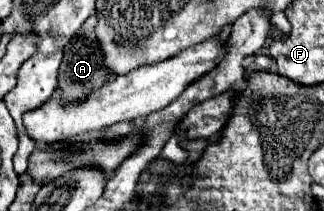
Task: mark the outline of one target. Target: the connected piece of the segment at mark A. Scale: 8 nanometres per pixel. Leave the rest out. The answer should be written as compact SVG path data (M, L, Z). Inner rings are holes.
M90 16L82 24L82 28L64 46L64 58L62 58L62 64L60 64L60 70L58 70L58 90L60 90L60 100L64 104L86 100L86 96L90 92L102 88L112 78L110 76L110 70L104 66L102 48L98 44L98 38L96 38L94 28L96 28L96 16Z

